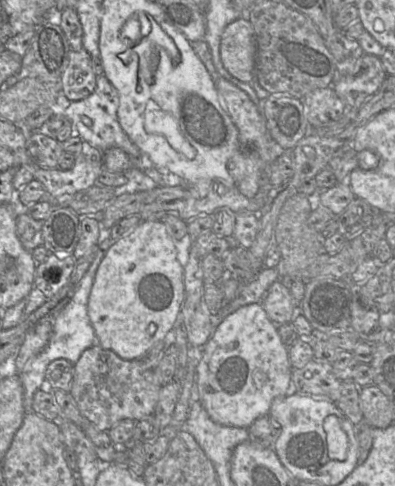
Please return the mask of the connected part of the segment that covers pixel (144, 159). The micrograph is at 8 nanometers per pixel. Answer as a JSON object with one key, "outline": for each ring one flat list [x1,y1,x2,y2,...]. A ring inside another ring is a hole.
{"outline":[[105,75,97,76,94,92,87,98,70,102,64,110,63,116,69,119,74,128,74,134,80,136,83,141,104,153,112,147,124,150,131,161,132,167,144,172,153,167,148,155,141,151,131,142,119,124,117,111,119,107,119,94,116,88,110,83]]}

